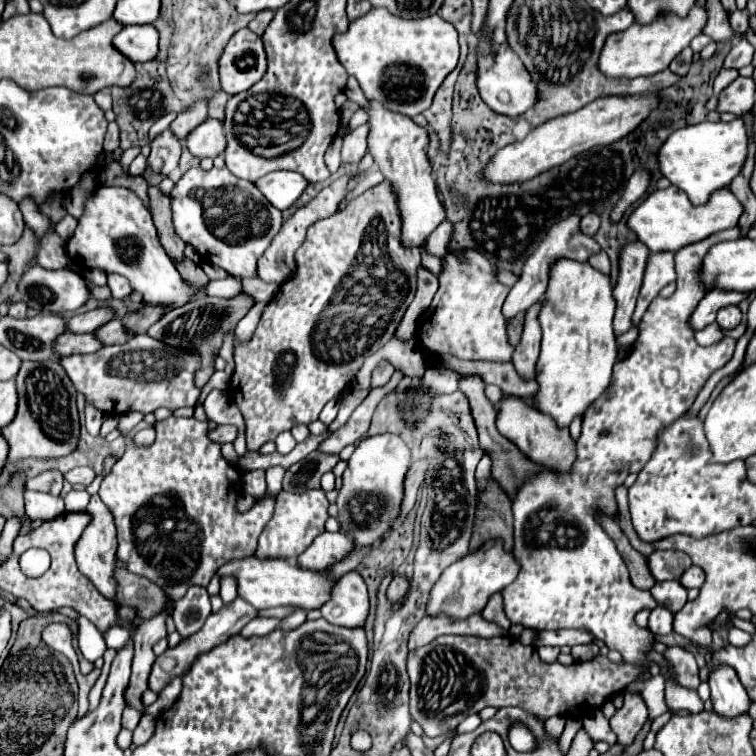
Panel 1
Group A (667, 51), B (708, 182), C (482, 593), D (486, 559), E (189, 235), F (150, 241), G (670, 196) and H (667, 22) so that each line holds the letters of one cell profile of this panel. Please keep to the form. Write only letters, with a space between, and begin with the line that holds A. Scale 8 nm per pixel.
A H
B
C D
E
F
G

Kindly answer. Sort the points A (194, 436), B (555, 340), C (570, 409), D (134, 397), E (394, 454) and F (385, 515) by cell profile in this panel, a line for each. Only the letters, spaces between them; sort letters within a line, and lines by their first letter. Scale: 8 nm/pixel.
A
B C
D
E F

